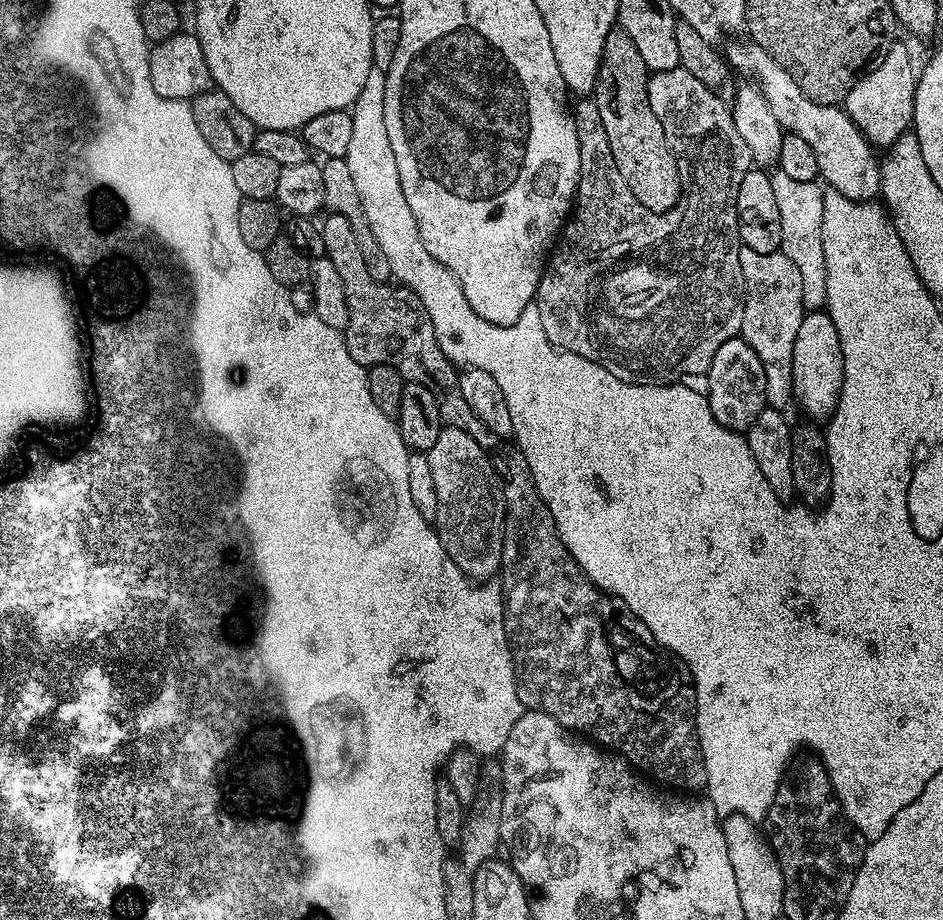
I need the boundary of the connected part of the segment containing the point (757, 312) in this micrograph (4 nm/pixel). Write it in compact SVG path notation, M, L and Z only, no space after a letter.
M741 247L740 265L744 275L744 313L742 314L742 326L740 336L758 354L758 358L764 363L766 370L766 398L767 407L787 409L787 404L793 403L792 387L794 386L794 338L798 338L798 326L802 326L802 318L806 315L806 309L802 302L802 278L798 275L798 266L790 262L783 252L771 252L770 254L758 254L758 250L750 250Z

